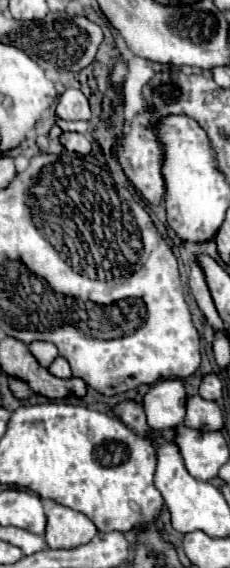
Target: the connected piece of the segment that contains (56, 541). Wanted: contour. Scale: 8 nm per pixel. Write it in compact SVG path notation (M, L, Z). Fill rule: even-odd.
M51 504L47 510L45 542L49 548L71 550L73 546L83 546L97 534L95 524L81 512L75 512L61 504Z

